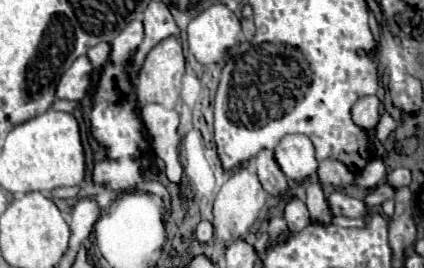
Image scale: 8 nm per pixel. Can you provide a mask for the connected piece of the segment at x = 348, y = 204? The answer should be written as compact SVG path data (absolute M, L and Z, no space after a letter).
M332 192L328 198L328 208L332 210L334 216L348 216L348 218L364 218L368 214L368 208L362 200L350 198L342 192Z

